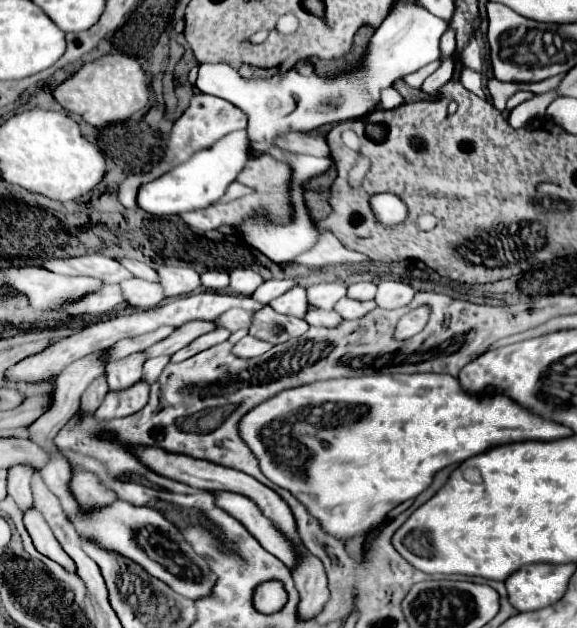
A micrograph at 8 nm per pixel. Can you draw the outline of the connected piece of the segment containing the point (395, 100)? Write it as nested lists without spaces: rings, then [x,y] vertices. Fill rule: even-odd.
[[[385,88],[381,90],[381,110],[391,110],[391,108],[399,108],[403,104],[401,94],[395,88]]]

